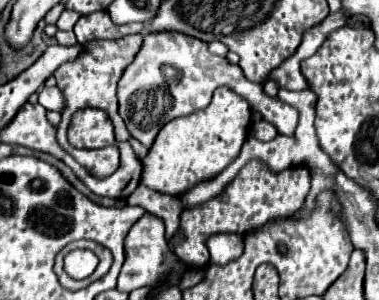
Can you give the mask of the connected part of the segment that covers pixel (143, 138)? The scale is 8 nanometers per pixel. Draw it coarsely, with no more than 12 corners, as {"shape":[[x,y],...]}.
{"shape":[[150,32],[118,82],[120,116],[150,148],[224,84],[294,134],[296,108],[182,32]]}

